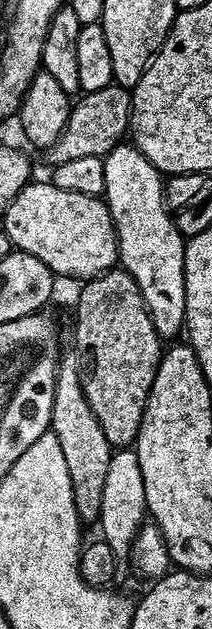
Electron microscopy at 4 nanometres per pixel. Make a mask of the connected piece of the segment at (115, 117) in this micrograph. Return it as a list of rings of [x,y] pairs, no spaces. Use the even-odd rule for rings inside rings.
[[[115,82],[104,89],[85,92],[71,106],[68,123],[64,125],[60,137],[53,145],[45,148],[44,155],[50,165],[80,157],[105,157],[113,147],[123,142],[130,129],[130,97],[131,92],[127,88],[119,87]]]

